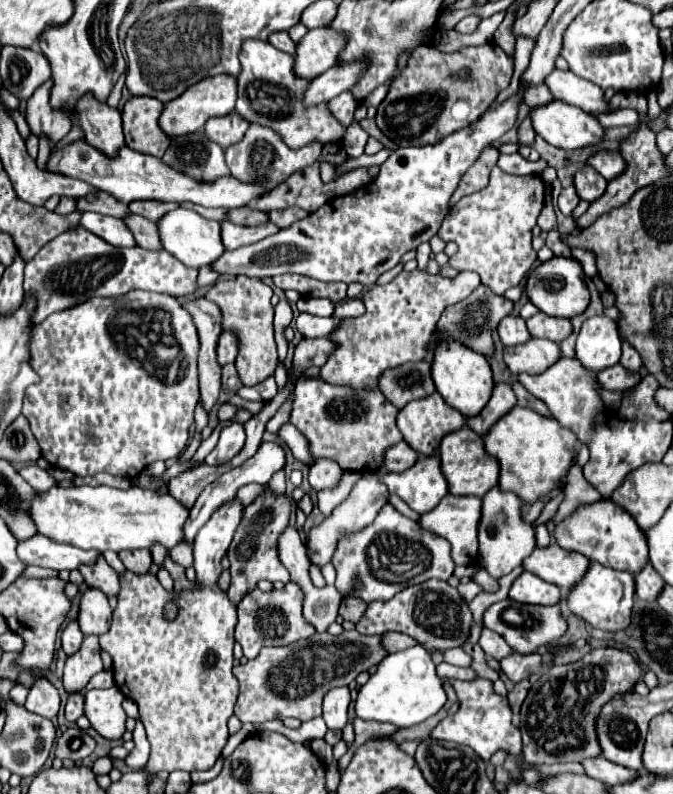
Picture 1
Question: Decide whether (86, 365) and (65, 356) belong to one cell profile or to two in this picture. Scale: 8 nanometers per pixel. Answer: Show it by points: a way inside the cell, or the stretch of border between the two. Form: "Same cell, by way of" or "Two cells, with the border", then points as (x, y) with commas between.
Same cell, by way of (80, 356)

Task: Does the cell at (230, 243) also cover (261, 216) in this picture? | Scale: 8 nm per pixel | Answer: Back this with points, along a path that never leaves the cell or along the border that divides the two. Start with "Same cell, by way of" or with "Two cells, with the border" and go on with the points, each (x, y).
Two cells, with the border (225, 220), (242, 226), (262, 225), (265, 224), (268, 220)

